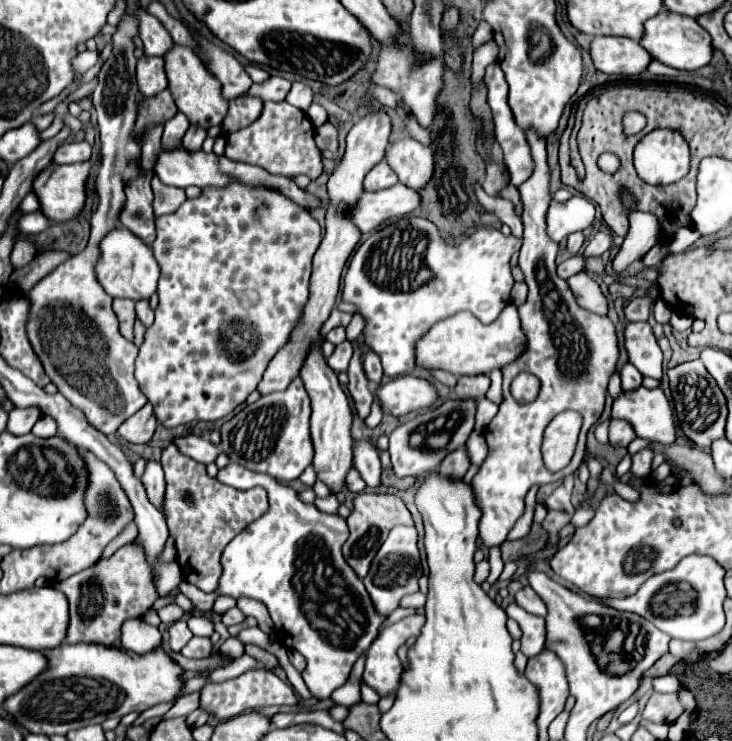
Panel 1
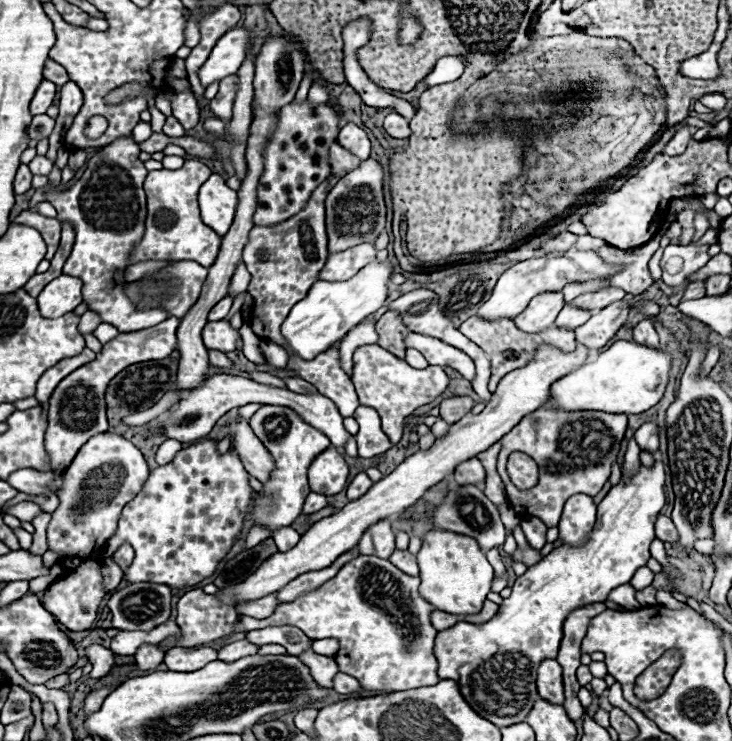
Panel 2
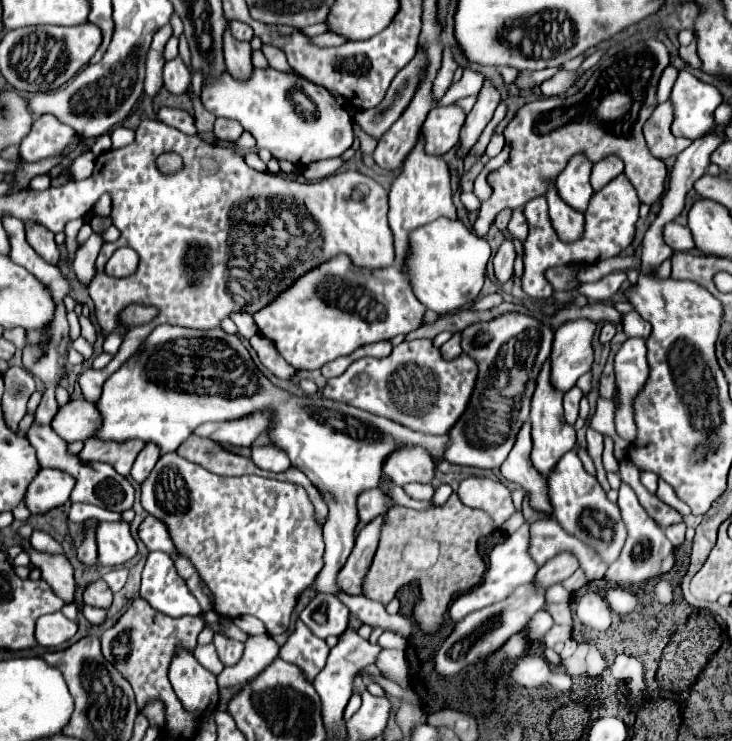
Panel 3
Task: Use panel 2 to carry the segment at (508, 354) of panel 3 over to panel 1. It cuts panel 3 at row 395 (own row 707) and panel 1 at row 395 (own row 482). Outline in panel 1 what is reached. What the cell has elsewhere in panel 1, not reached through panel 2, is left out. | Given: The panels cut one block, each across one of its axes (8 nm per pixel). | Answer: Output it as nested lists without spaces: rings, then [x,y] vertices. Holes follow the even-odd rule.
[[[636,388],[614,398],[612,418],[622,418],[632,424],[638,438],[658,444],[674,442],[672,408],[660,388]]]

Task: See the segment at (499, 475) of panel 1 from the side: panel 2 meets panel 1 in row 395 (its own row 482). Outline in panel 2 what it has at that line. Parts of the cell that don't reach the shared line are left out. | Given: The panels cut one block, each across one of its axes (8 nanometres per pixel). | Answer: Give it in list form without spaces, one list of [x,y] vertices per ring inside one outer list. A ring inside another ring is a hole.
[[[538,408],[524,416],[508,434],[500,438],[502,450],[498,454],[498,474],[506,486],[510,506],[522,518],[536,516],[548,528],[558,526],[564,502],[574,494],[596,496],[608,482],[612,464],[620,452],[620,442],[628,426],[626,414],[598,414],[598,412],[556,412],[554,408]],[[510,452],[524,452],[536,460],[540,480],[530,490],[518,490],[508,474],[506,460]]]

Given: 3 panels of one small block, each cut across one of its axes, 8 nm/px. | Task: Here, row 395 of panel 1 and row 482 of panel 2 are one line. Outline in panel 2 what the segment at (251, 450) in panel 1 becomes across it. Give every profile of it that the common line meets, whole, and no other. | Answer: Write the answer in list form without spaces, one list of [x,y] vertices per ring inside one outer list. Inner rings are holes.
[[[262,406],[250,420],[250,428],[254,434],[262,440],[262,444],[270,450],[270,454],[276,460],[276,470],[272,478],[264,484],[262,494],[254,494],[254,506],[250,510],[250,520],[254,524],[268,526],[272,532],[282,526],[290,526],[302,512],[302,502],[306,494],[310,494],[306,470],[322,450],[330,446],[330,440],[326,434],[316,430],[314,426],[306,424],[294,410],[286,406]]]

